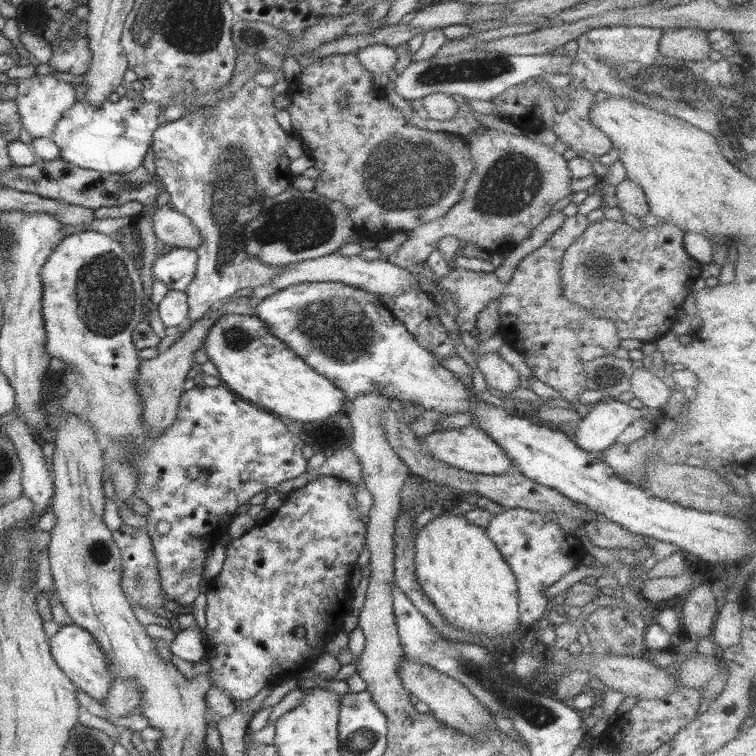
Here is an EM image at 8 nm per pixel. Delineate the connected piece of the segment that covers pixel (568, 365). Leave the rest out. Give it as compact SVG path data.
M577 214L567 217L562 226L532 255L520 260L516 272L505 283L493 272L471 271L464 268L451 268L451 271L440 277L440 285L450 292L456 300L459 315L456 322L461 332L470 332L475 328L477 314L484 310L491 302L499 303L501 328L498 332L504 342L511 345L525 359L528 368L538 379L555 388L570 404L578 404L581 392L587 389L587 362L606 355L612 355L620 347L621 338L618 336L617 326L614 321L604 317L597 317L590 309L568 300L563 293L564 285L560 280L561 261L565 251L571 244L582 236L582 233L591 225L586 216Z

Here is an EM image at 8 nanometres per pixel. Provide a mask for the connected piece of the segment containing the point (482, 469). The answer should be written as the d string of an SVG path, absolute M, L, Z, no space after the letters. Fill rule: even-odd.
M465 424L462 429L439 430L423 438L425 449L428 449L438 460L473 472L485 475L504 475L515 468L514 461L498 446L494 439L482 429Z

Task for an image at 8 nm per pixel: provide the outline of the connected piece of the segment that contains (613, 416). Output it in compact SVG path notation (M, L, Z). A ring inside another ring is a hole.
M606 399L594 405L583 417L580 426L571 434L572 440L589 453L600 454L615 444L630 423L643 418L646 422L658 416L658 409L630 408L627 403Z

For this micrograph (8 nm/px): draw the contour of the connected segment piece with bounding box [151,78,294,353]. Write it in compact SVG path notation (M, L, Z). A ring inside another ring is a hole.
M253 78L248 79L238 90L236 90L236 92L227 99L222 99L220 100L220 102L218 102L218 104L216 106L210 107L206 112L204 112L204 114L202 114L202 111L199 112L190 112L190 114L184 114L184 116L182 116L182 118L180 118L179 120L174 120L174 122L162 122L158 127L157 130L154 132L154 135L152 137L152 151L154 151L154 163L155 163L155 167L156 167L156 172L157 172L157 176L158 178L160 178L160 181L162 181L163 186L166 187L166 192L168 192L168 194L170 195L170 201L172 203L172 206L174 210L177 210L178 212L181 212L182 214L184 214L184 216L187 216L191 221L192 224L194 224L194 226L200 231L201 234L201 238L203 238L204 242L202 242L202 246L200 246L197 249L197 256L198 256L198 261L197 261L197 267L196 267L196 274L195 277L191 280L191 283L188 285L188 288L185 290L185 293L187 294L188 297L188 304L190 307L190 312L189 312L189 320L187 320L187 323L184 323L181 326L178 326L180 328L180 331L174 335L166 335L163 339L162 339L162 344L159 346L159 351L162 353L171 343L173 343L197 318L203 317L204 314L206 314L209 310L212 309L217 309L221 304L224 304L224 301L227 301L230 297L232 297L233 294L236 294L236 292L238 292L238 290L244 290L244 288L258 288L258 286L264 286L266 284L269 284L269 280L271 280L271 278L275 278L275 276L277 276L277 274L279 274L279 272L281 272L281 270L286 270L287 268L291 268L292 264L288 264L288 265L276 265L276 266L272 266L272 265L266 265L266 264L262 264L262 262L260 262L260 260L258 260L258 258L250 258L250 256L248 256L248 252L246 252L246 246L244 246L244 239L243 239L243 230L242 228L245 227L245 224L247 224L247 222L250 222L251 220L254 220L255 218L258 218L259 216L261 216L261 214L263 214L263 201L265 199L270 199L270 198L274 198L282 193L286 193L286 191L288 191L288 189L290 189L292 187L293 184L293 175L291 174L291 171L289 170L290 168L290 164L291 161L289 160L287 153L286 153L286 146L288 146L288 141L289 141L289 137L290 135L287 134L287 132L285 132L280 124L278 124L278 122L276 121L275 118L275 114L276 114L276 106L274 106L274 98L276 98L276 94L274 94L274 92L272 92L272 90L270 90L270 87L264 87L261 85L258 85Z

